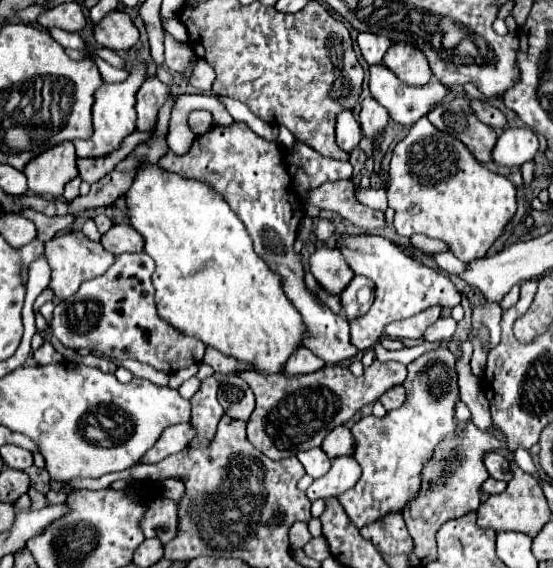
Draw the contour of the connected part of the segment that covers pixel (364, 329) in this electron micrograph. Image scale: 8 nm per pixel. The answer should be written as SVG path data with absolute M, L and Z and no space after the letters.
M344 235L336 241L336 249L344 255L344 261L356 275L364 275L376 285L376 297L370 311L362 319L350 323L350 341L360 351L378 343L382 329L392 321L412 317L432 305L452 309L460 303L460 291L446 275L406 257L392 241L380 235Z

